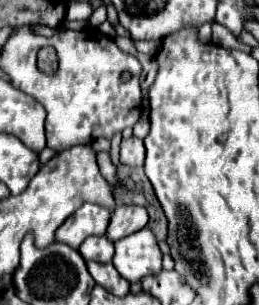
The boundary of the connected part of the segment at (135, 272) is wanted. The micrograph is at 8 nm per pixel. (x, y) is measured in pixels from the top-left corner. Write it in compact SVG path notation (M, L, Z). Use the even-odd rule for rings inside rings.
M150 227L132 233L132 237L124 237L124 241L116 241L114 247L116 253L112 263L126 281L136 283L146 275L162 271L162 251Z

